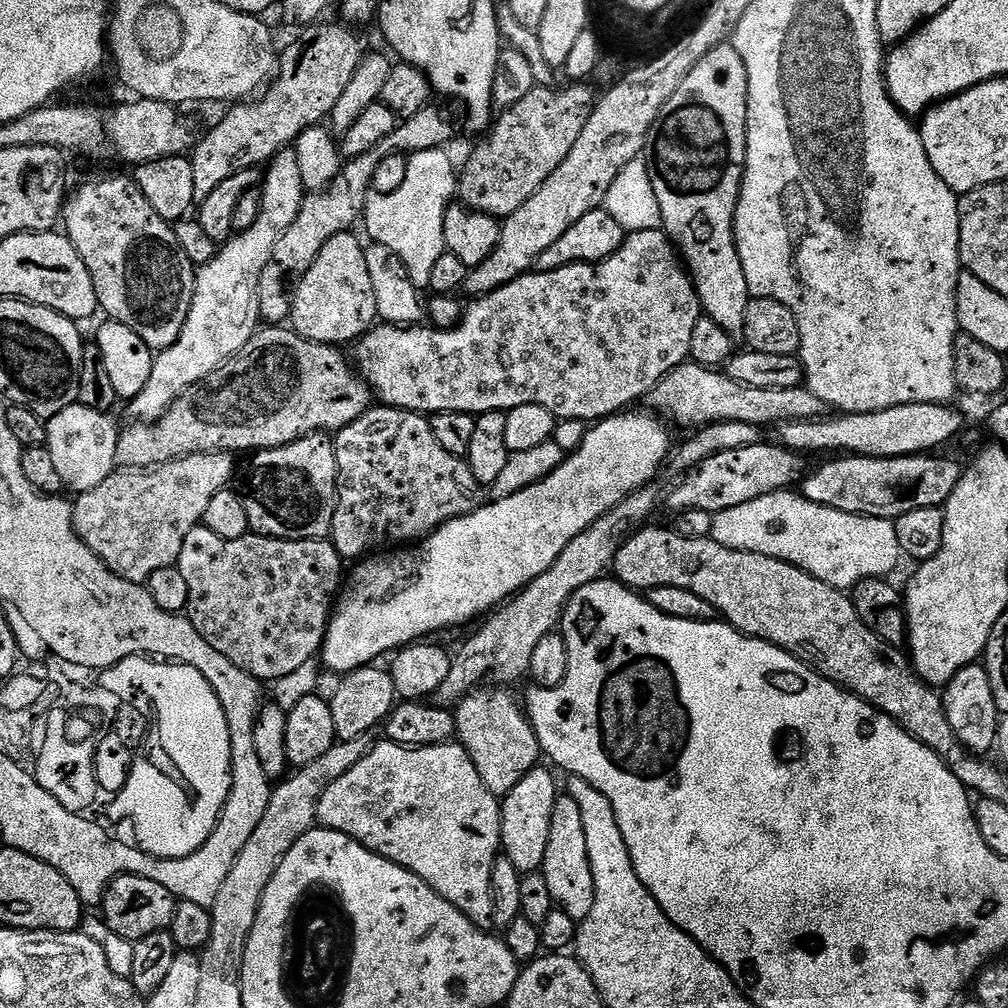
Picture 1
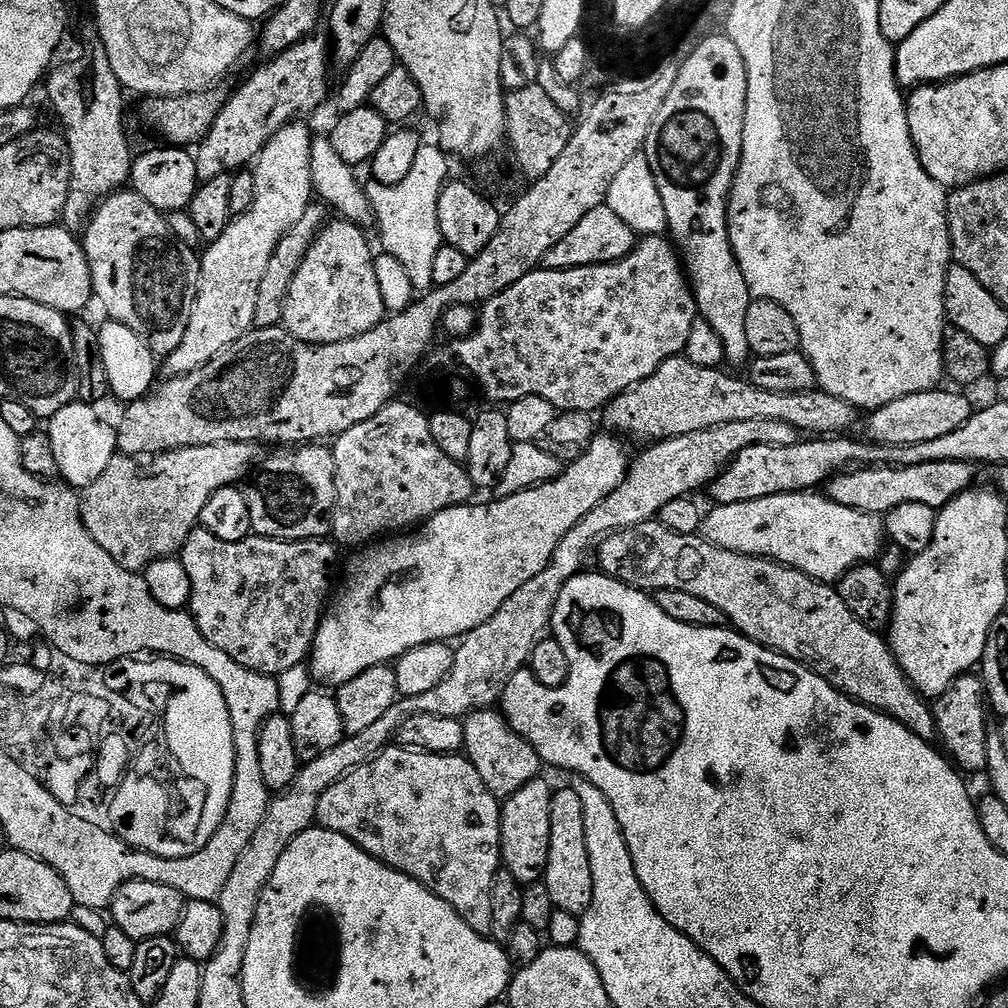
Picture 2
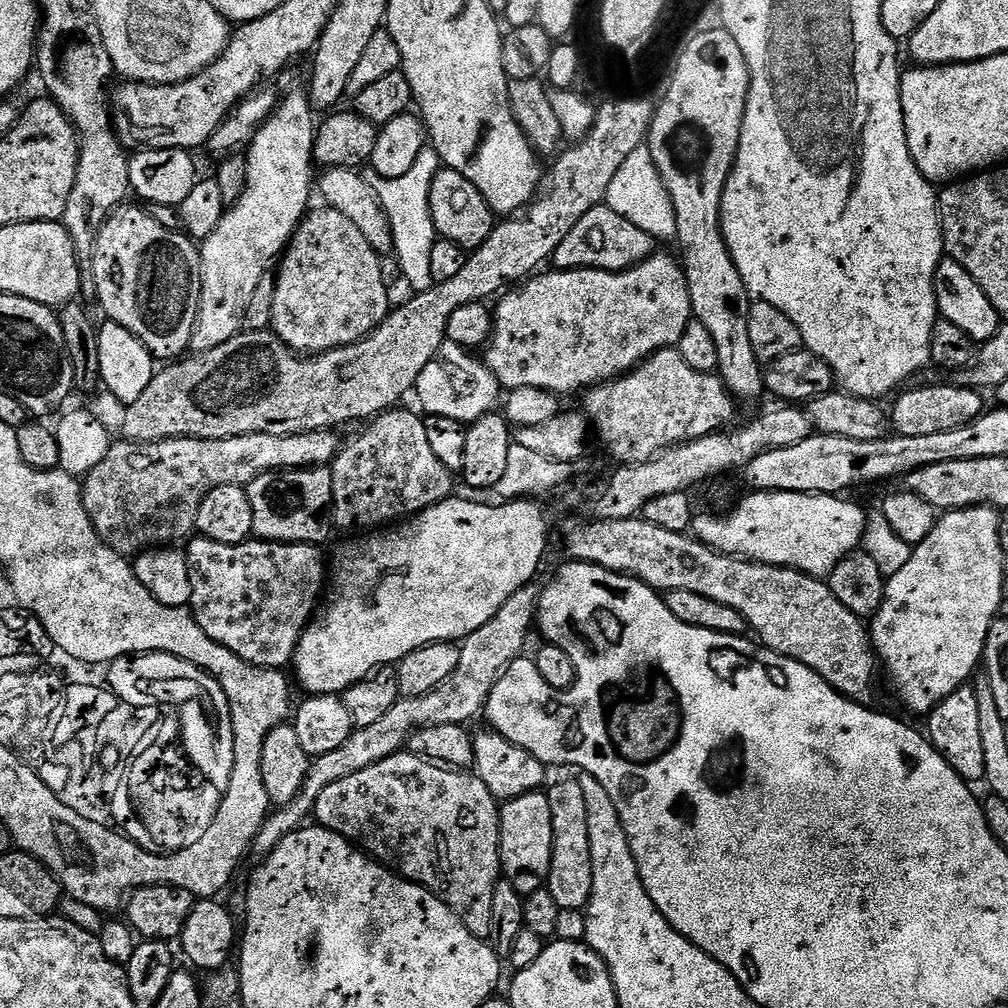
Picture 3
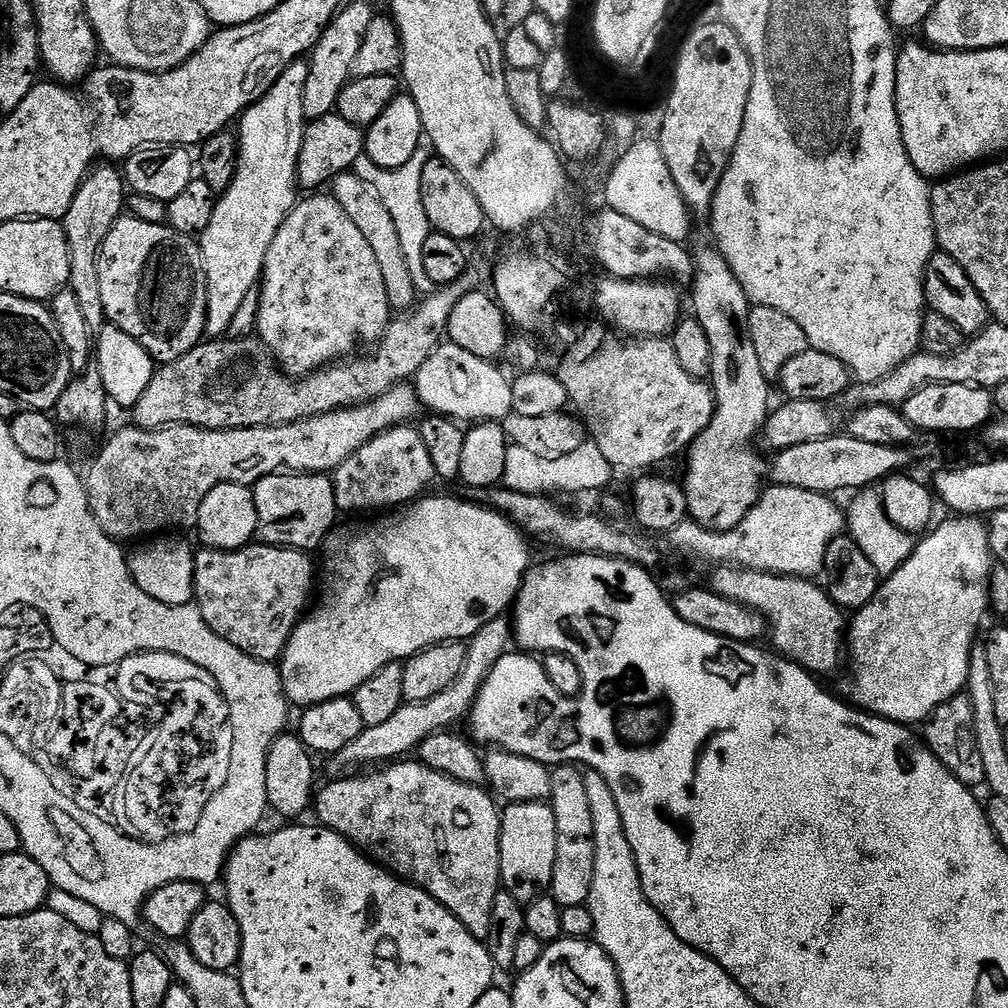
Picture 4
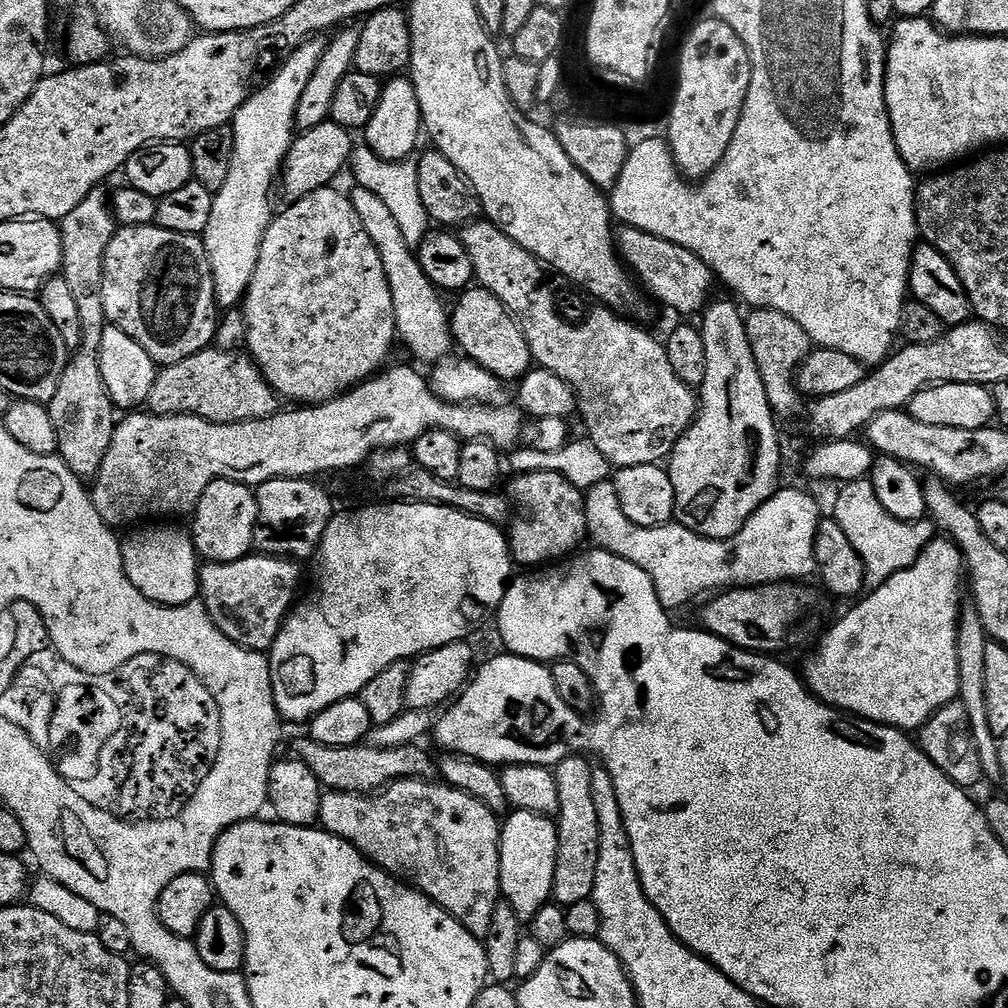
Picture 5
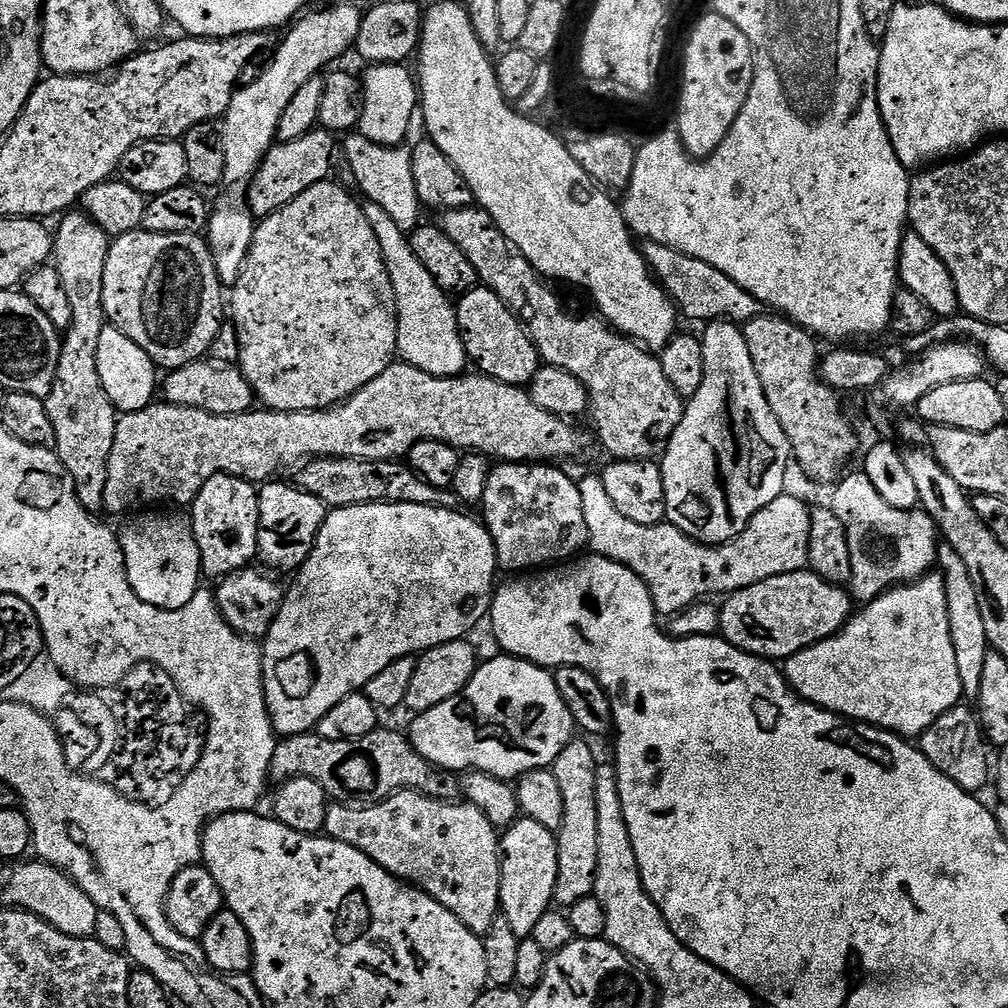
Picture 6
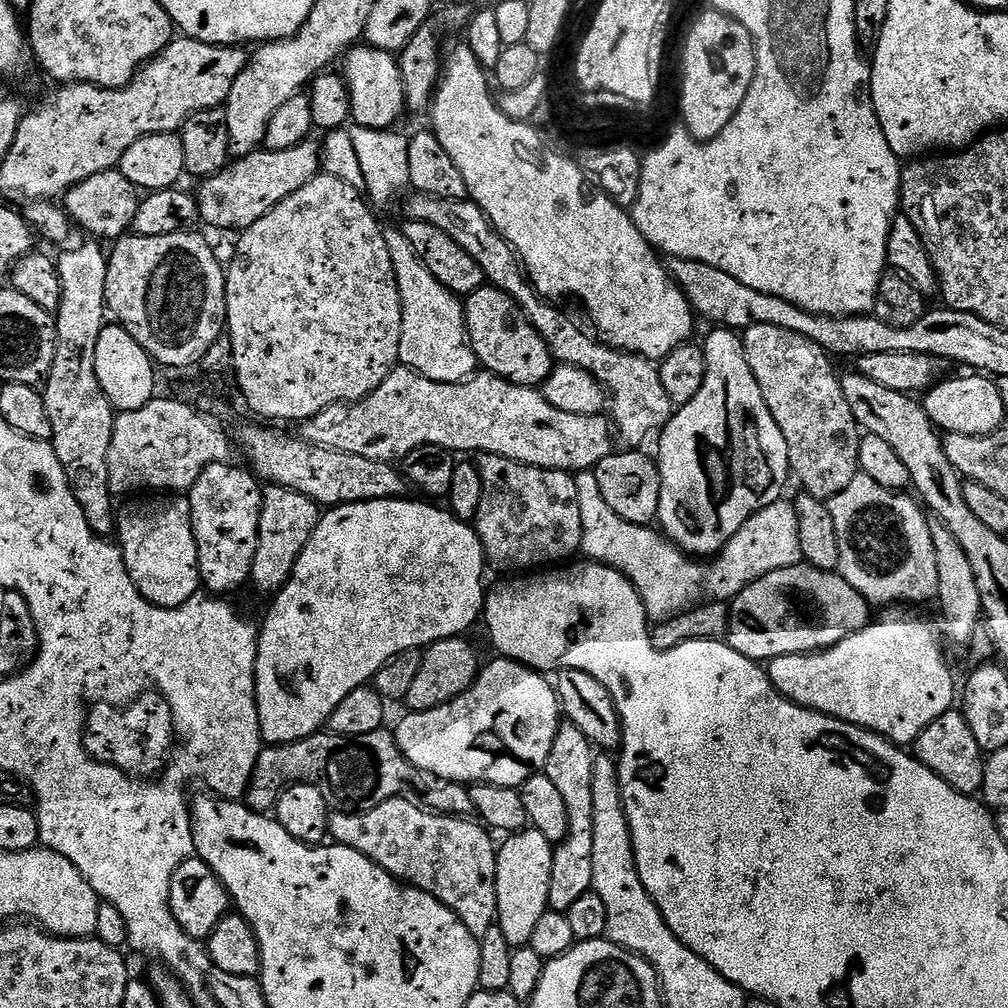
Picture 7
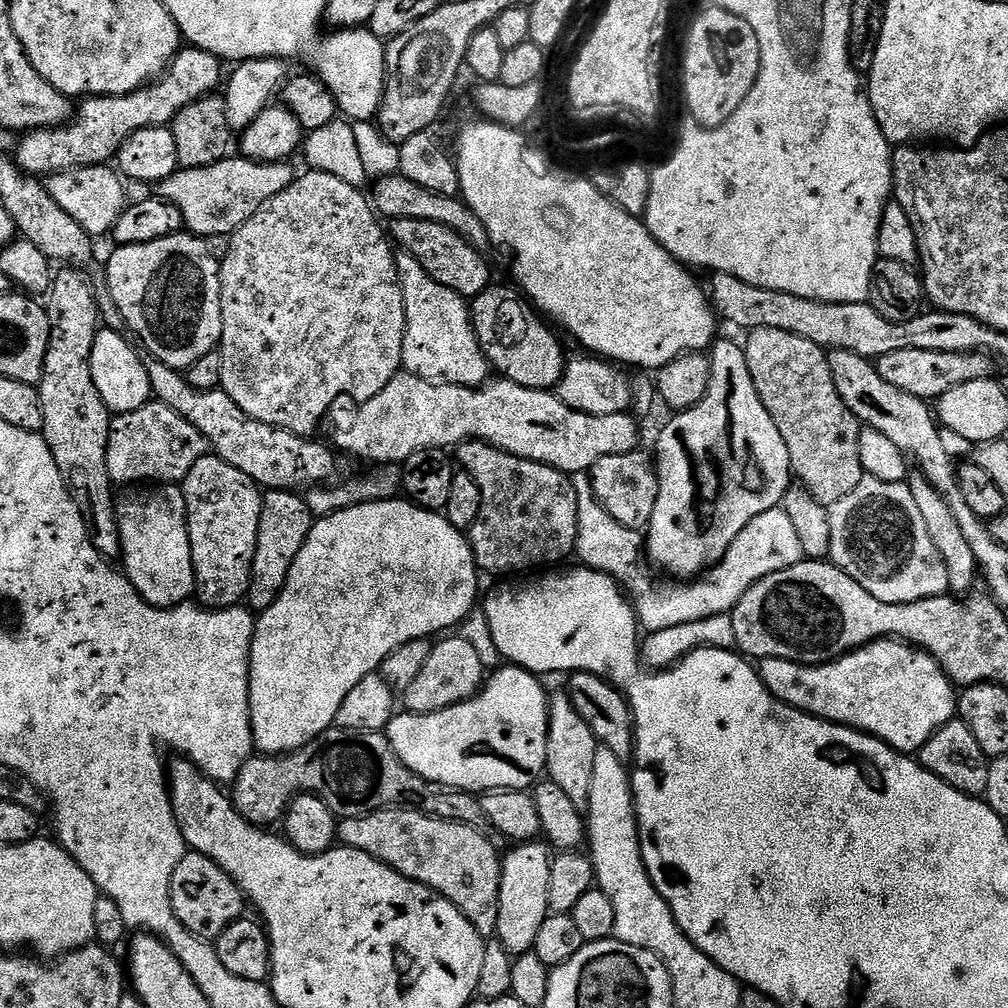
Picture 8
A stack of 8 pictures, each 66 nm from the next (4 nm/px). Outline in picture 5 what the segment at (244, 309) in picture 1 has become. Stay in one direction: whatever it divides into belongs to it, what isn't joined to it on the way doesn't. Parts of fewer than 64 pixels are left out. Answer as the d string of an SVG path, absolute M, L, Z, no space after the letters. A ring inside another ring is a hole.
M313 38L295 48L277 67L280 69L273 74L272 81L261 83L232 118L230 175L222 190L212 197L214 210L210 210L210 226L206 226L202 233L206 254L210 258L216 302L221 309L235 309L248 293L250 278L254 278L262 238L272 225L272 188L274 192L284 159L292 148L297 131L296 111L306 91L306 82L310 82L310 74L318 70L325 47L323 39Z

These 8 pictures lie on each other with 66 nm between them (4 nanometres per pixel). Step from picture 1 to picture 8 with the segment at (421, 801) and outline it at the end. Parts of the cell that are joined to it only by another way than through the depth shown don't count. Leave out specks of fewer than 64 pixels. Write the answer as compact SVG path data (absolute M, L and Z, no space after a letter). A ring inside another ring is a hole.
M384 808L365 816L343 818L338 824L338 840L343 847L362 850L378 862L390 866L398 874L426 886L446 898L485 938L495 937L498 926L498 894L500 893L501 853L492 845L491 839L479 828L471 828L458 822L430 818L413 808Z

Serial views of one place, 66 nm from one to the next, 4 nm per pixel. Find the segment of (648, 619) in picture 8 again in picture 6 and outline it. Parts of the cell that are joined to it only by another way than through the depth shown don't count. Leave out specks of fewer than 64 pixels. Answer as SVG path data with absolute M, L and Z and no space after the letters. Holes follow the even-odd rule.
M603 475L586 476L579 481L579 486L582 515L586 518L588 531L587 547L597 556L634 570L650 590L650 598L661 617L674 616L683 608L712 598L708 596L723 597L746 586L754 586L754 582L808 568L810 508L796 496L785 494L774 498L770 506L763 508L748 523L742 534L716 547L691 540L667 522L654 526L638 526L638 522L630 522L630 518L610 502Z

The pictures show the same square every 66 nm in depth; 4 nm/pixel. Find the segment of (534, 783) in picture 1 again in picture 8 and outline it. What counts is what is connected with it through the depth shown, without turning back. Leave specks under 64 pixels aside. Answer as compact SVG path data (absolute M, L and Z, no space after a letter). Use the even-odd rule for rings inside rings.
M540 842L516 844L513 849L509 856L503 857L500 866L498 926L495 939L508 951L509 956L515 958L532 950L534 938L538 938L538 926L542 926L542 922L546 922L550 914L548 903L553 857L548 856L549 849Z

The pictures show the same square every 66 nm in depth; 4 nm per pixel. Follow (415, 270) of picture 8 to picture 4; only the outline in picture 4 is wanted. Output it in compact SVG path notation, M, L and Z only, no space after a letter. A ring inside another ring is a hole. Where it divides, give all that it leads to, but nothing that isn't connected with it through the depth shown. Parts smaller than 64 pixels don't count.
M355 171L343 172L341 176L336 177L330 185L330 194L338 202L338 206L342 206L342 210L346 210L346 215L354 222L354 226L358 226L359 232L366 238L366 243L370 245L370 250L374 250L374 258L378 262L378 266L382 269L382 282L386 282L386 294L388 301L392 307L393 313L403 314L417 303L418 293L416 286L410 276L410 270L404 261L402 254L402 242L398 238L398 230L394 226L394 217L390 215L390 210L382 203L382 198L378 194L375 186L370 186L370 182L366 182L363 178L358 178Z

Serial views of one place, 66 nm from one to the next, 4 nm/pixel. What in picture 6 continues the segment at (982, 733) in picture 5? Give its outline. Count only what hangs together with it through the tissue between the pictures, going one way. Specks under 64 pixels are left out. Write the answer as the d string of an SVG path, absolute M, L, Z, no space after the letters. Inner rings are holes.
M949 546L938 552L938 571L944 578L946 588L946 610L950 614L950 642L954 642L954 659L958 666L958 678L962 678L962 690L969 701L978 698L978 686L982 686L982 670L986 654L990 650L986 638L986 625L982 623L982 606L978 602L978 590L966 570L966 562Z

